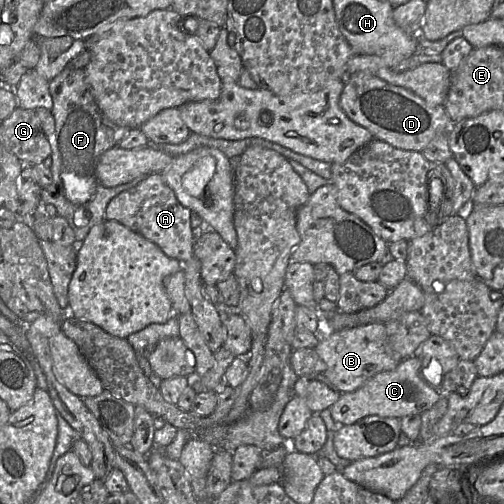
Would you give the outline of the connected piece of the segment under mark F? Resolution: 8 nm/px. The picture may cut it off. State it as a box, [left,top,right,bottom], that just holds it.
[41,67,146,245]

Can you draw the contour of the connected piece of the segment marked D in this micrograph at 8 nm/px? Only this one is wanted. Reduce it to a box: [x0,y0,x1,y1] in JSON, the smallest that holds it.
[340,72,453,151]

